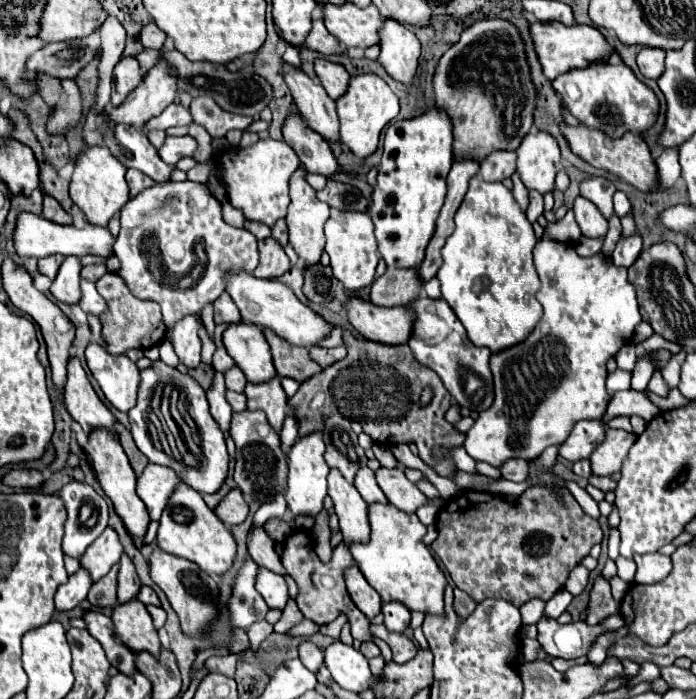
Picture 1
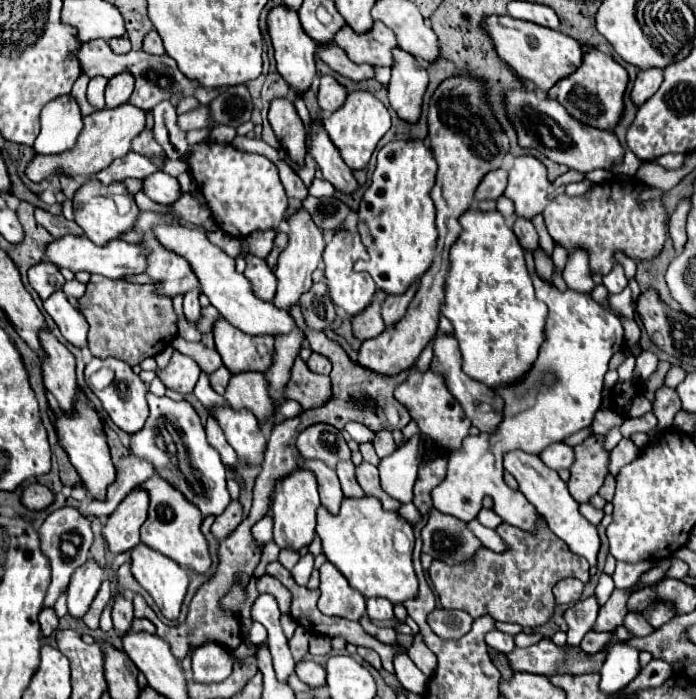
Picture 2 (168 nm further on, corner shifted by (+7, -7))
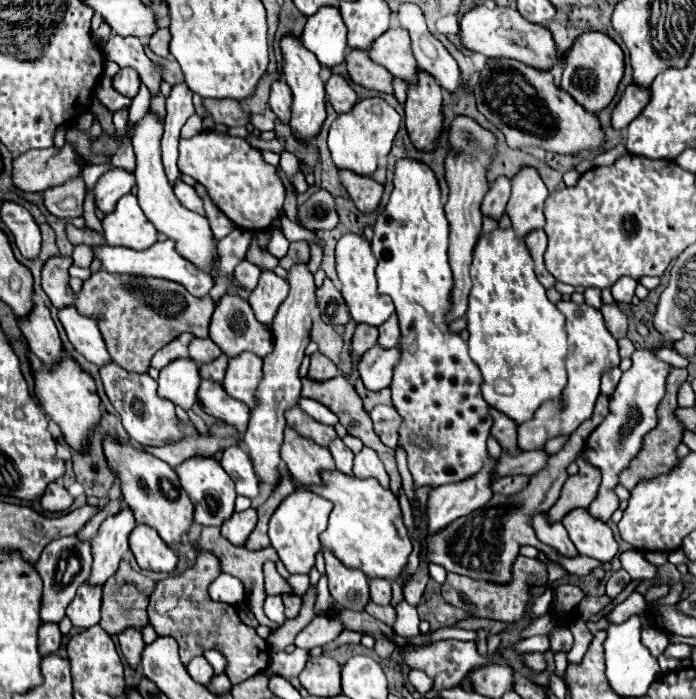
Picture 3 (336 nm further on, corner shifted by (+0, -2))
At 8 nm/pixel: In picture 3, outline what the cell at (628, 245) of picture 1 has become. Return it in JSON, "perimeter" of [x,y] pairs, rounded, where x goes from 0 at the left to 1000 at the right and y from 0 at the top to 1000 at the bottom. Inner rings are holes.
{"perimeter":[[[894,396],[879,408],[879,422],[888,433],[908,433],[911,425],[911,413],[914,413],[914,402],[908,396]]]}

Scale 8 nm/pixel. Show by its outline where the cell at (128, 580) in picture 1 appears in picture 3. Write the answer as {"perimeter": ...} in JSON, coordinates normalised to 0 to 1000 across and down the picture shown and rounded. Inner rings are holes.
{"perimeter":[[[181,900],[178,906],[170,908],[170,923],[172,931],[181,943],[181,948],[195,957],[201,951],[201,940],[204,940],[204,928],[207,928],[207,917],[198,900]]]}

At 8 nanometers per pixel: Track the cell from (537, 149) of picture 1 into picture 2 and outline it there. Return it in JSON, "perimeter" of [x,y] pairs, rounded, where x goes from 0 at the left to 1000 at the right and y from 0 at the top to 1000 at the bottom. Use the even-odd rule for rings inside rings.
{"perimeter":[[[743,223],[731,243],[726,280],[740,289],[743,309],[766,312],[780,303],[789,286],[786,237],[769,223]]]}

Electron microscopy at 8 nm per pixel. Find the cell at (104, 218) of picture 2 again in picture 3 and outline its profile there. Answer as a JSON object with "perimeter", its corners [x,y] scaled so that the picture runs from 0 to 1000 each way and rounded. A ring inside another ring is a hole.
{"perimeter":[[[190,276],[178,279],[164,305],[147,313],[149,342],[155,351],[172,351],[187,356],[213,356],[227,345],[224,325],[210,313],[195,282]]]}

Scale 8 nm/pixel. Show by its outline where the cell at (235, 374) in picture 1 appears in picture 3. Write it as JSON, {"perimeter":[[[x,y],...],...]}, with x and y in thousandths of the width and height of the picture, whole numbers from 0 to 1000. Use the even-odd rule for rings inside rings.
{"perimeter":[[[316,508],[310,516],[290,519],[290,522],[284,522],[287,539],[290,539],[290,542],[310,545],[310,548],[319,548],[322,534],[325,534],[325,522],[328,522],[328,511],[325,511],[325,508]]]}

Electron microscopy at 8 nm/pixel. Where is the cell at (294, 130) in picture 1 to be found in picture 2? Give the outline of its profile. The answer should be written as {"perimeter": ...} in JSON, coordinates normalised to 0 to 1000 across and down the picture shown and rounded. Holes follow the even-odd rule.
{"perimeter":[[[412,140],[392,143],[386,155],[386,175],[415,229],[427,237],[435,237],[441,223],[438,183],[424,152]]]}

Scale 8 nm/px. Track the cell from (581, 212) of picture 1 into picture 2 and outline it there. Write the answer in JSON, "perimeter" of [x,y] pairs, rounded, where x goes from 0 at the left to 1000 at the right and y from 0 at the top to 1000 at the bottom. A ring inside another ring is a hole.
{"perimeter":[[[829,355],[809,386],[809,398],[815,403],[818,412],[829,415],[829,418],[849,418],[855,403],[849,398],[849,386],[846,386],[846,363],[835,355]]]}

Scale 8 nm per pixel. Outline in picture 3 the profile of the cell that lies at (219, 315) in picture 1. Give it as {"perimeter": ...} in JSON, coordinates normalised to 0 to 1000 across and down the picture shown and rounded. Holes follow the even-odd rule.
{"perimeter":[[[144,385],[118,405],[109,425],[109,442],[115,451],[141,462],[164,519],[181,531],[210,534],[221,505],[256,479],[276,476],[279,482],[299,482],[307,431],[299,422],[282,428],[261,408],[241,399],[178,396],[175,391],[155,391]]]}

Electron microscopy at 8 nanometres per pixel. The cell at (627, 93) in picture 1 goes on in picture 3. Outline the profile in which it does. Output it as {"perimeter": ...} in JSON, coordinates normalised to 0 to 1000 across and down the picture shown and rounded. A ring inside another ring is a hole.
{"perimeter":[[[845,44],[828,53],[825,64],[810,82],[810,104],[805,124],[819,133],[842,159],[856,162],[868,156],[885,136],[888,119],[897,107],[897,76],[894,70],[862,44]]]}

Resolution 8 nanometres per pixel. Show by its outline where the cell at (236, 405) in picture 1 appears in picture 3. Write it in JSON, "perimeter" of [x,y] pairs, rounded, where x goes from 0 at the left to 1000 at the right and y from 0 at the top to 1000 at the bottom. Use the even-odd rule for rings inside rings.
{"perimeter":[[[244,342],[227,345],[224,351],[218,351],[216,356],[207,356],[207,359],[147,351],[147,353],[135,353],[135,362],[138,362],[138,368],[147,371],[147,385],[152,385],[158,391],[184,391],[184,393],[207,393],[207,396],[247,399],[247,402],[264,408],[279,425],[299,422],[299,416],[307,408],[307,396],[299,388],[287,388],[282,379],[270,376],[270,371],[259,368],[259,362],[253,362],[250,345],[244,345]]]}

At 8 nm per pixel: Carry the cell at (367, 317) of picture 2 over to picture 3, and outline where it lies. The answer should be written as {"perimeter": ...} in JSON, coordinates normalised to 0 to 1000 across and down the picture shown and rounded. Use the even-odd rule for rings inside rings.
{"perimeter":[[[514,465],[509,479],[506,479],[506,516],[514,519],[517,511],[534,499],[534,494],[540,494],[543,485],[543,471],[534,465]]]}

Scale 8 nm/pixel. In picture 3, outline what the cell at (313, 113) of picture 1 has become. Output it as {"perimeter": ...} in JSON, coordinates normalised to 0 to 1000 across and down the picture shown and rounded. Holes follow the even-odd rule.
{"perimeter":[[[486,245],[489,259],[494,262],[503,285],[520,305],[537,305],[540,296],[546,293],[552,265],[540,262],[534,253],[520,253],[506,245]]]}

